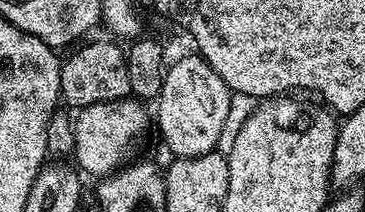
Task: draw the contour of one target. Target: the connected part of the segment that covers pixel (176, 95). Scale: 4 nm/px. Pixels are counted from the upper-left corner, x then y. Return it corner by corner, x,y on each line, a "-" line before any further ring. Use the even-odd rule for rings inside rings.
197,54
182,56
178,61
171,63
166,69
166,77
162,83
160,94
156,98
158,104
158,116
156,112
156,128
162,131
162,140
174,151
175,157
199,156
215,151
220,138
220,130
224,130
224,118
228,118
228,106
231,98
230,87
212,70
207,60

